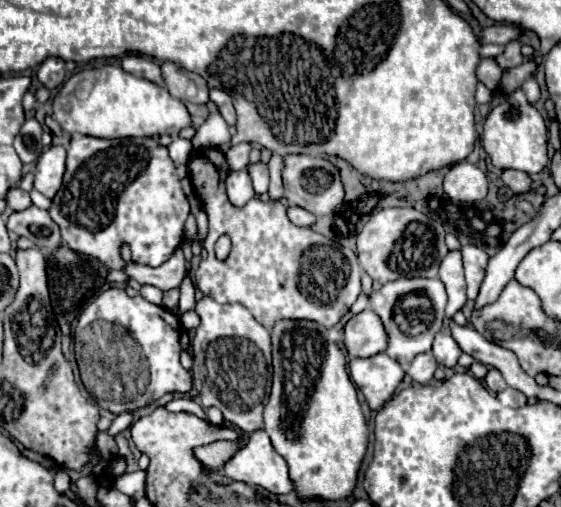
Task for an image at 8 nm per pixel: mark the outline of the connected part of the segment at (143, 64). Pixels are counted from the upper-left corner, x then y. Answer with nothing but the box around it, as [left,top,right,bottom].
[122,54,164,86]

